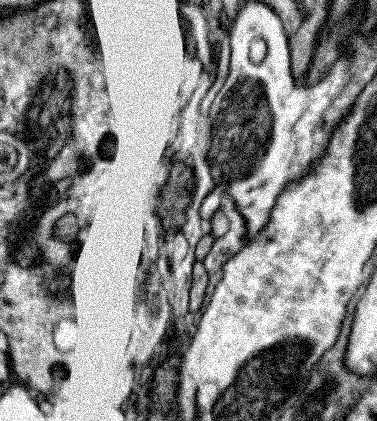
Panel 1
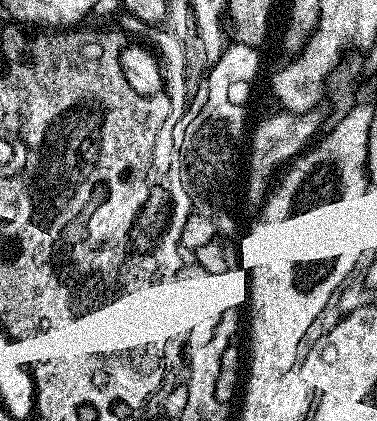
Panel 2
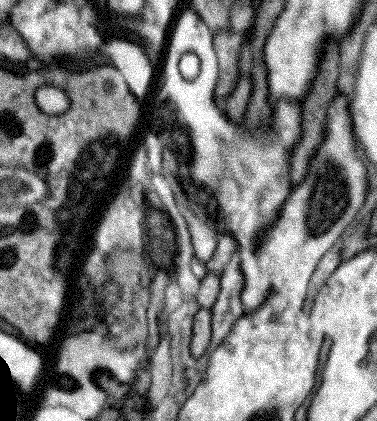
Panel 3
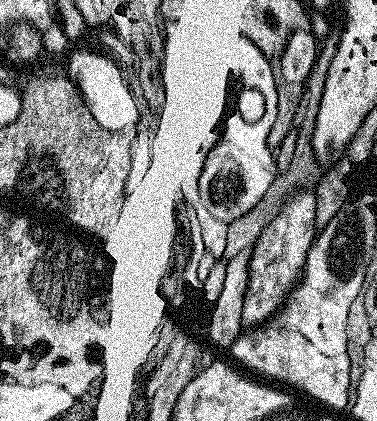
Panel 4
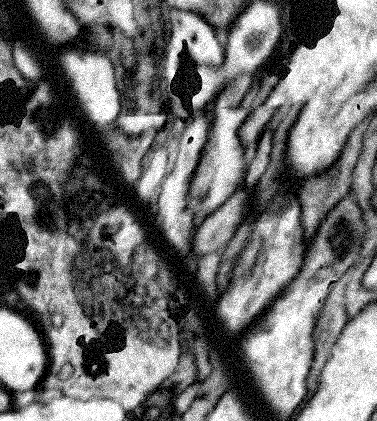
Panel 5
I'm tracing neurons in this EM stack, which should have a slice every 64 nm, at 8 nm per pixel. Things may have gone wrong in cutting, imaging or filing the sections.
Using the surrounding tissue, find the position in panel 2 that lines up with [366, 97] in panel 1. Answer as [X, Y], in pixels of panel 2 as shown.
[327, 138]

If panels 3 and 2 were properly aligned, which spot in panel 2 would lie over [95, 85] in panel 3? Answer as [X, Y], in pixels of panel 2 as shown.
[78, 48]

